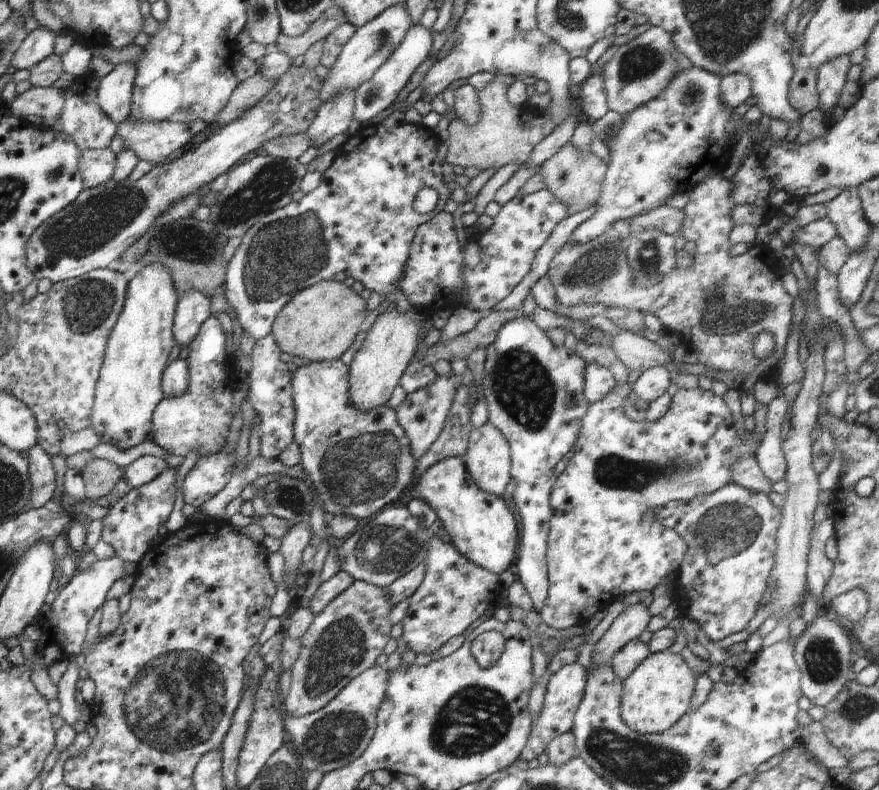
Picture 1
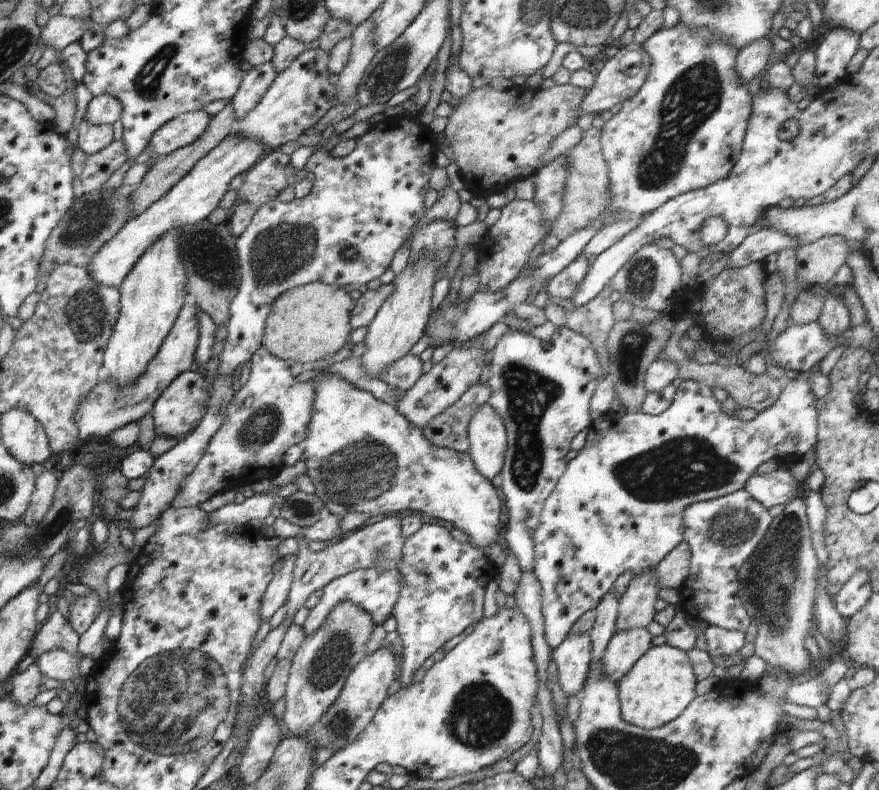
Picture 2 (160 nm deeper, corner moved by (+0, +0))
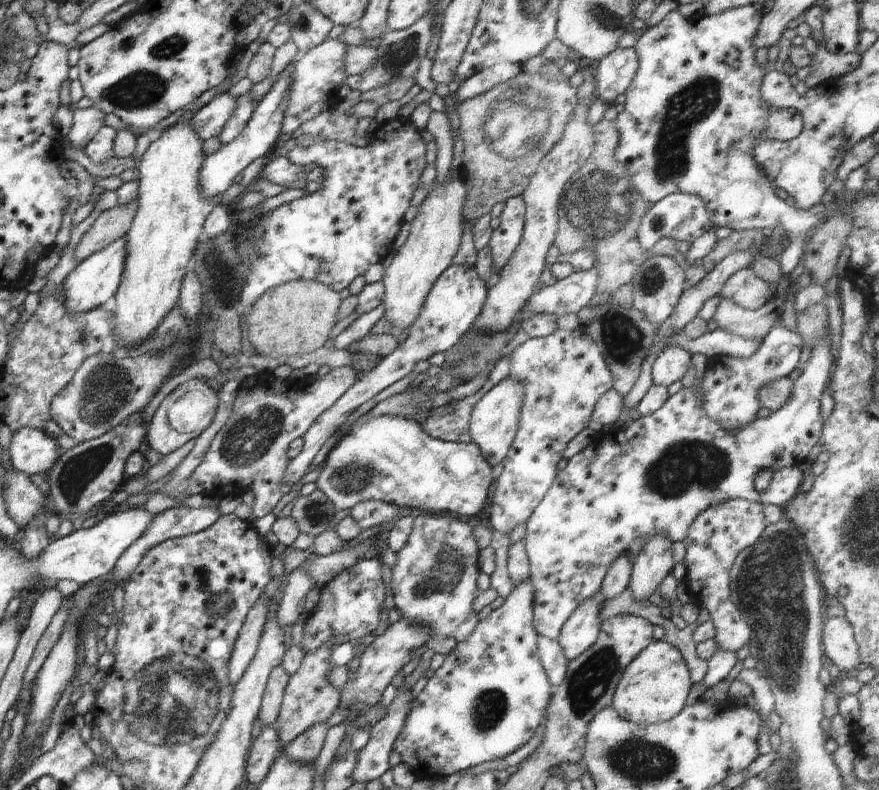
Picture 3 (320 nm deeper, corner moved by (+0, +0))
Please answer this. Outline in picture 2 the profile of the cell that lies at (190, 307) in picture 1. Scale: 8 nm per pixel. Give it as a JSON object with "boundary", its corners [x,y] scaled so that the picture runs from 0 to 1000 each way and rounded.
{"boundary":[[[217,380],[212,382],[183,439],[156,482],[133,487],[119,475],[96,501],[94,508],[90,509],[83,524],[83,533],[90,544],[89,562],[100,559],[105,552],[121,556],[126,547],[149,534],[159,533],[166,524],[171,524],[180,503],[205,473],[221,466],[222,446],[226,432],[226,405],[222,399],[222,390],[223,386]]]}

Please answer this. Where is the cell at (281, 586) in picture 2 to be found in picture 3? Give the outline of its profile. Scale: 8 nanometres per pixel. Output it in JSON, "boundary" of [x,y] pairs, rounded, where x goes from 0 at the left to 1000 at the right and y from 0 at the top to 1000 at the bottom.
{"boundary":[[[296,757],[282,773],[273,803],[266,814],[258,846],[261,865],[266,868],[289,833],[304,778],[304,758]]]}

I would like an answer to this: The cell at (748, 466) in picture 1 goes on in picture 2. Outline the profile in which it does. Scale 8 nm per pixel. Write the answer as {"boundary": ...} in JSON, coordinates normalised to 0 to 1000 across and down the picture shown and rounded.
{"boundary":[[[883,594],[875,601],[858,600],[848,611],[846,619],[873,644],[883,638],[894,638],[909,628],[904,603],[898,594]]]}

